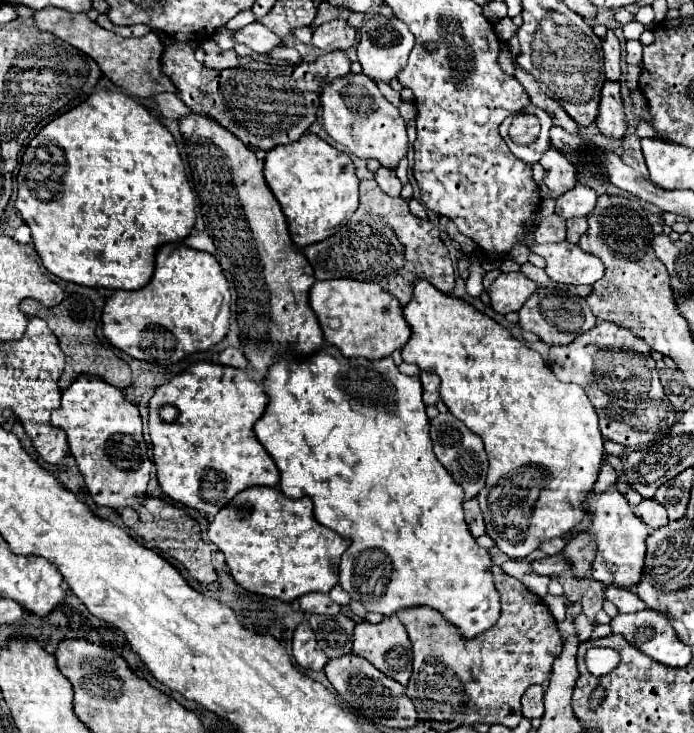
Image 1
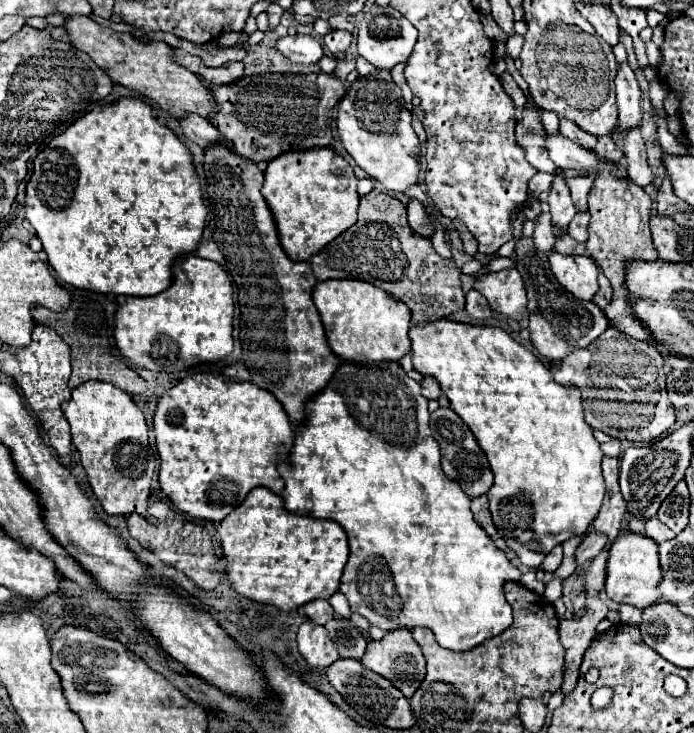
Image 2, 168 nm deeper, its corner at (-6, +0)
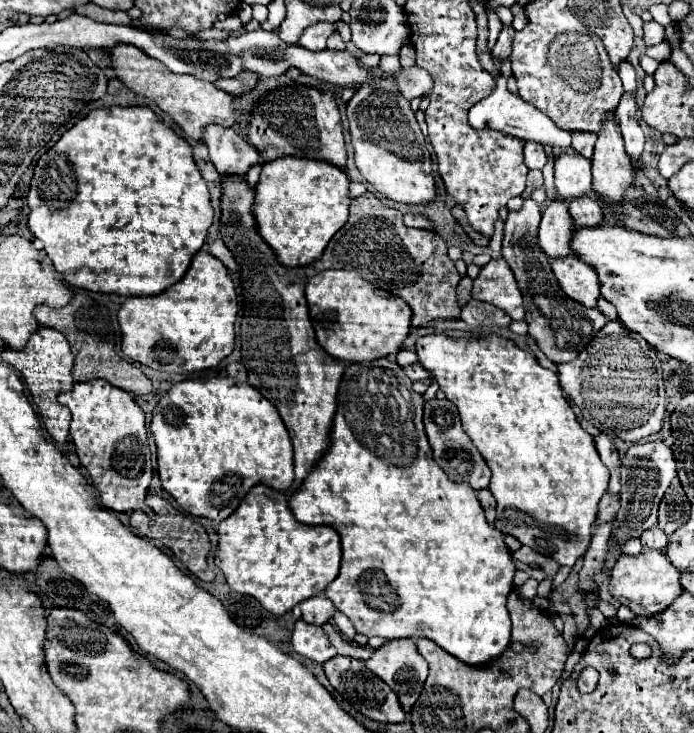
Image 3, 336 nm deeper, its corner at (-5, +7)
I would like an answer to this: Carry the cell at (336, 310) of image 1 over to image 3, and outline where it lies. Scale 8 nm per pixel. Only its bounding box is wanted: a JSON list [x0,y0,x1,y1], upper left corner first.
[306,269,410,363]

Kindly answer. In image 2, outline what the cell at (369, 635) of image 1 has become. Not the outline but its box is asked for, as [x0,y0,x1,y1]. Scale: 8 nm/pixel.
[361,628,425,698]

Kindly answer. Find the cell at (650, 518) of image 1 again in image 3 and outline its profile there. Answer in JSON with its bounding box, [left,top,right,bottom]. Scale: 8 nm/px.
[642,527,668,551]

